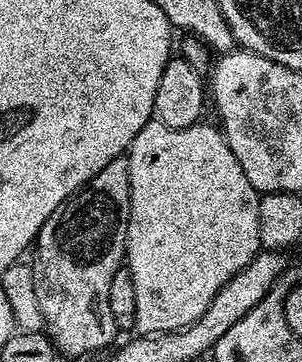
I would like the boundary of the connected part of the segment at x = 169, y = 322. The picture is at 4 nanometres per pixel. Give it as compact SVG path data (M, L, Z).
M149 120L134 136L128 146L128 227L124 241L124 257L126 268L134 280L134 296L136 297L135 329L141 335L155 335L183 330L193 322L197 322L206 312L208 305L214 300L215 294L231 277L242 269L246 269L256 254L262 250L262 227L260 224L260 194L246 180L246 172L242 172L242 164L230 152L230 144L224 139L223 133L215 125L197 124L186 128L170 128L166 124Z

